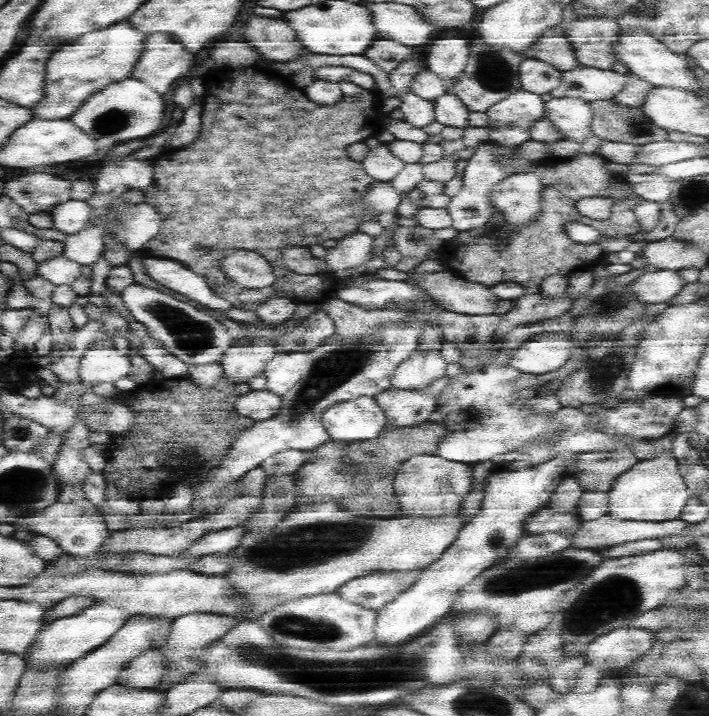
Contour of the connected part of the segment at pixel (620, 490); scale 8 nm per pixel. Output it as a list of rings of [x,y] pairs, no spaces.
[[[648,458],[638,460],[628,472],[620,474],[614,482],[610,496],[610,514],[620,520],[644,520],[644,522],[664,522],[674,520],[682,514],[686,502],[692,498],[690,488],[680,474],[678,460],[672,458]]]

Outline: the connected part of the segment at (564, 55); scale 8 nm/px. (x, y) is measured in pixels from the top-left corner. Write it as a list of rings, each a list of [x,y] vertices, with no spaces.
[[[542,36],[532,46],[524,48],[522,54],[524,54],[524,58],[544,60],[562,72],[568,72],[568,70],[580,66],[566,36]]]

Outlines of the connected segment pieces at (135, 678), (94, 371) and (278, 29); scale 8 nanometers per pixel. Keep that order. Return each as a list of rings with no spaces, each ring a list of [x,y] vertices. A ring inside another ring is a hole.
[[[152,648],[132,658],[126,664],[126,668],[120,672],[118,682],[134,688],[156,688],[164,678],[162,662],[164,662],[164,656],[160,654],[160,650]]]
[[[94,346],[88,350],[80,362],[80,382],[84,386],[96,386],[98,382],[116,382],[130,376],[130,354],[110,348]]]
[[[252,16],[244,26],[244,38],[258,54],[270,60],[294,60],[306,54],[284,20]]]

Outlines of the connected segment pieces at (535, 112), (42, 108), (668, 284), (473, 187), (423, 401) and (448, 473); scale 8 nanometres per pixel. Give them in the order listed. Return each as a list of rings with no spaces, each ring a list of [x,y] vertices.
[[[518,90],[510,98],[500,100],[492,108],[488,108],[488,116],[492,124],[498,126],[524,126],[532,128],[532,124],[546,116],[546,98],[528,90]]]
[[[120,22],[112,24],[108,28],[88,32],[76,40],[76,44],[62,46],[54,56],[48,60],[46,66],[46,86],[44,86],[44,96],[40,104],[32,106],[32,116],[42,118],[42,120],[60,120],[60,118],[70,118],[80,104],[96,90],[106,88],[108,84],[120,82],[130,78],[140,52],[144,48],[146,34],[134,30],[130,24]]]
[[[656,270],[632,282],[632,292],[636,292],[638,302],[668,304],[676,294],[680,294],[684,286],[686,280],[682,280],[676,270]]]
[[[488,142],[488,144],[480,144],[478,146],[478,152],[468,160],[468,170],[464,172],[464,186],[462,190],[452,198],[450,206],[448,206],[448,214],[452,216],[454,224],[452,228],[456,232],[466,232],[466,230],[474,230],[474,228],[480,228],[484,224],[488,224],[494,214],[498,212],[494,206],[492,206],[492,200],[490,200],[490,194],[494,192],[496,184],[502,182],[506,176],[504,176],[504,170],[500,168],[500,162],[498,162],[498,152],[496,148]]]
[[[444,376],[434,380],[424,390],[398,390],[390,388],[376,396],[376,402],[388,416],[388,426],[418,426],[428,422],[428,416],[438,410],[436,394],[448,388],[452,378]]]
[[[412,456],[398,466],[398,474],[394,478],[394,494],[398,496],[404,512],[444,516],[446,510],[460,508],[460,500],[470,494],[472,464],[450,462],[440,456]]]

